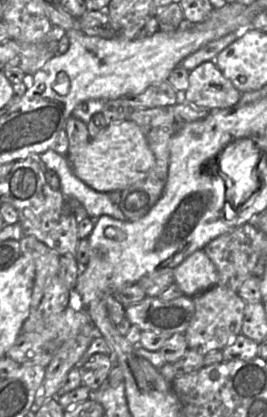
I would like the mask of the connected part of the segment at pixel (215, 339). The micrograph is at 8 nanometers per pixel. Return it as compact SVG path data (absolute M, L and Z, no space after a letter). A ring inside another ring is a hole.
M216 285L193 297L195 312L184 335L190 349L203 355L215 350L223 350L241 334L246 302L237 292Z

